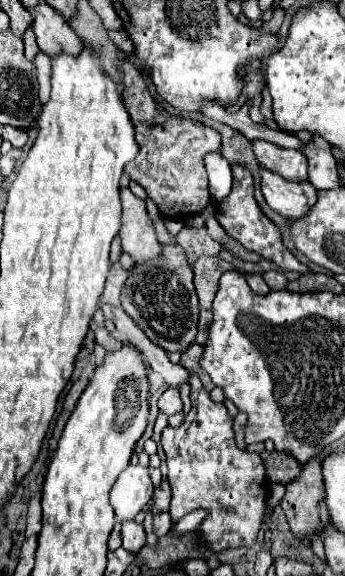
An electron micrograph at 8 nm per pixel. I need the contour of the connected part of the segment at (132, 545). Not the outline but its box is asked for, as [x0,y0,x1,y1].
[123,520,145,554]

